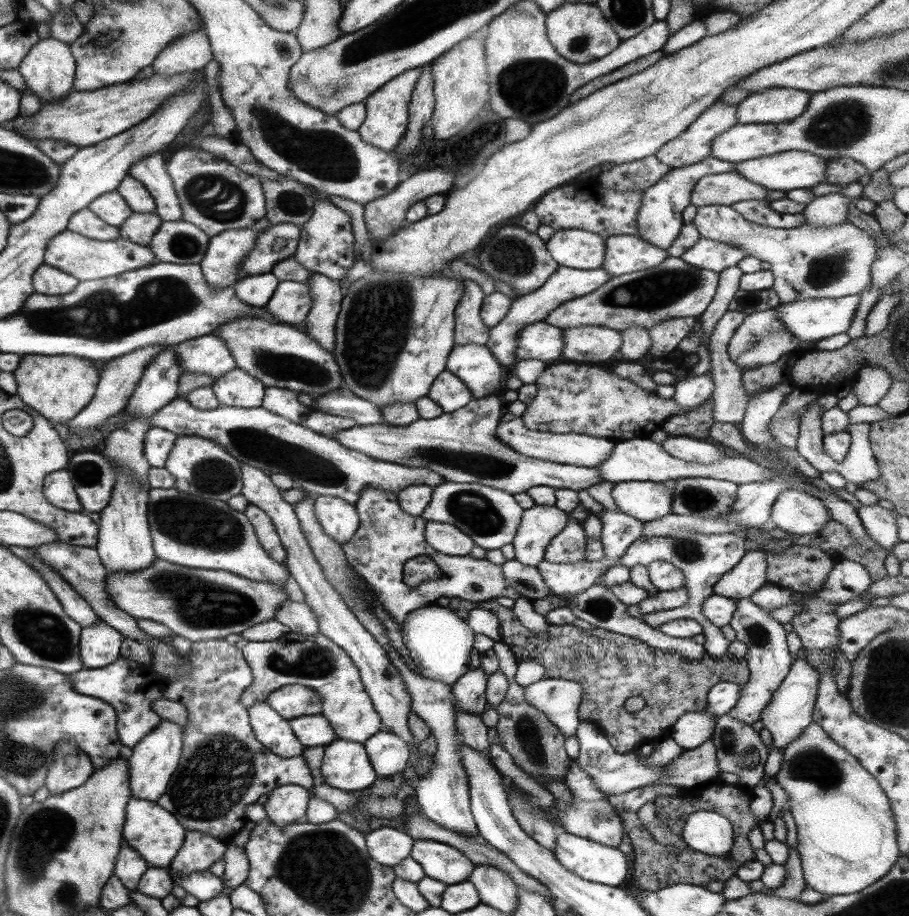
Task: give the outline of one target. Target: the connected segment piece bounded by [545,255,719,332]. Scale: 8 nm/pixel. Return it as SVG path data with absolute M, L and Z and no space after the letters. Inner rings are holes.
M668 255L665 262L655 268L611 278L590 294L557 306L545 321L562 330L592 325L620 332L630 325L650 330L652 326L668 319L699 318L716 294L719 274L689 266L681 259Z

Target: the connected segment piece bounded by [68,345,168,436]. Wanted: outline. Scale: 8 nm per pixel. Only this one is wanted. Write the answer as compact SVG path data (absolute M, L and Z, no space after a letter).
M146 346L139 350L133 351L130 354L124 354L120 358L115 358L111 361L105 361L99 370L100 380L95 392L94 397L72 420L69 420L69 430L74 430L78 436L84 434L92 434L94 430L98 430L108 418L116 416L122 412L125 406L128 404L129 398L134 393L136 385L140 382L142 375L144 375L144 369L146 365L150 363L152 357L156 357L161 350L165 350L168 347L160 346Z

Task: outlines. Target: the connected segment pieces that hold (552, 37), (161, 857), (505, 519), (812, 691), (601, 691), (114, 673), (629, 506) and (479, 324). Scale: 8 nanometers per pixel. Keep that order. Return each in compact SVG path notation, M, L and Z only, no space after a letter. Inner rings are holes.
M565 3L546 15L548 40L562 58L576 64L586 64L610 54L618 48L621 38L596 5Z
M134 796L128 798L123 840L128 842L128 846L132 846L150 867L166 869L166 866L170 866L172 859L184 844L186 833L180 822L158 803Z
M444 482L432 490L430 498L421 516L424 520L454 525L470 536L476 546L485 550L501 549L510 544L516 536L524 512L513 494L476 483Z
M801 654L793 661L790 672L782 685L774 692L769 704L764 708L760 721L772 737L773 748L784 750L813 722L815 700L817 698L820 675Z
M440 596L434 604L448 607L464 620L468 620L473 607L492 612L500 621L501 641L510 647L519 663L523 660L538 662L545 668L544 679L560 678L580 683L583 696L579 718L596 725L619 754L636 752L642 744L666 738L672 726L686 712L705 711L712 686L720 682L738 685L749 682L750 669L744 658L727 655L718 659L706 654L700 661L690 661L680 654L652 648L636 638L597 627L584 630L574 624L548 624L548 638L542 640L522 626L513 609L500 605L496 599L473 603ZM638 696L646 701L644 709L634 714L627 712L626 700Z
M124 656L108 666L97 669L82 669L66 675L73 684L73 690L78 694L84 694L91 698L98 698L113 707L117 715L117 733L123 746L134 749L149 732L156 729L163 720L153 710L153 703L163 698L164 679L156 674L151 664L138 664Z
M620 482L612 490L619 511L644 523L672 512L670 483Z
M463 280L464 294L456 306L455 345L486 345L490 329L484 325L480 312L484 302L484 291L472 280Z

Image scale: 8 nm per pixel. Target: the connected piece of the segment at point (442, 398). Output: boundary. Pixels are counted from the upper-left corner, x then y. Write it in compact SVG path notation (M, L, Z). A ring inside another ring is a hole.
M442 371L436 377L427 397L436 402L444 413L464 408L473 399L470 388L454 373L448 371Z

